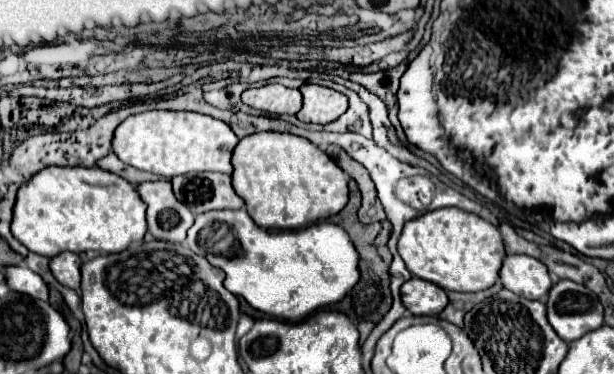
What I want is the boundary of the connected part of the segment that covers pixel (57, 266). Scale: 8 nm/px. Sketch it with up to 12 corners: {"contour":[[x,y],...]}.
{"contour":[[73,252],[57,254],[51,270],[63,286],[79,290],[81,260]]}

